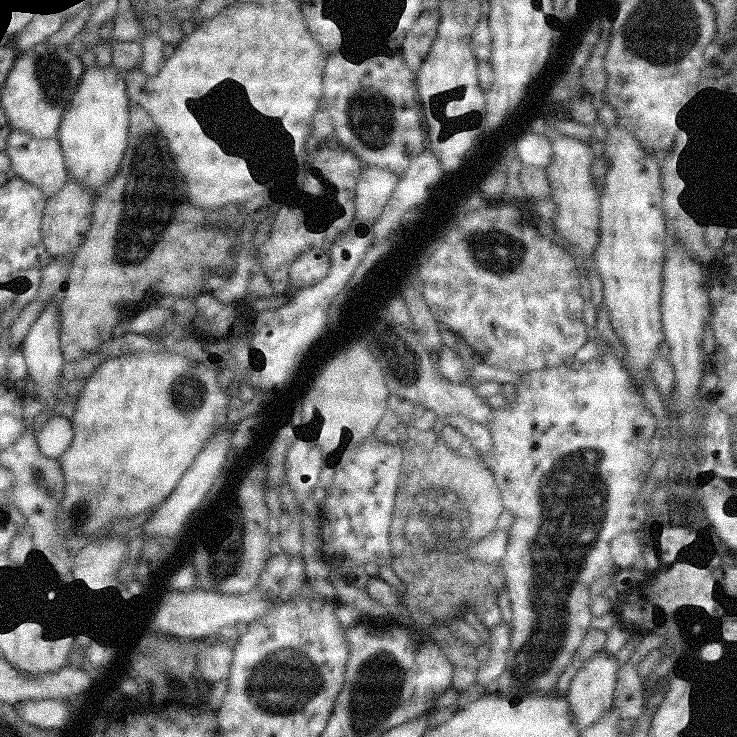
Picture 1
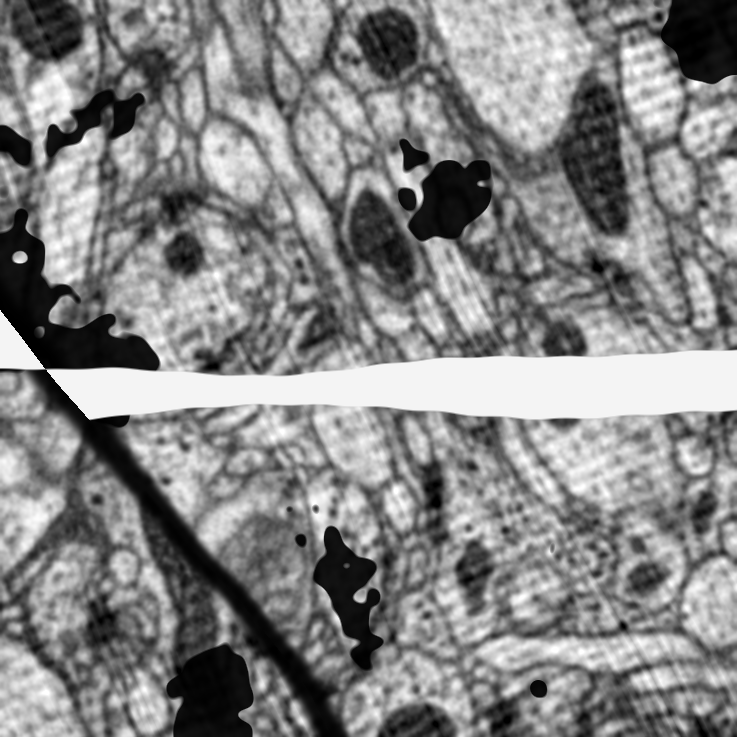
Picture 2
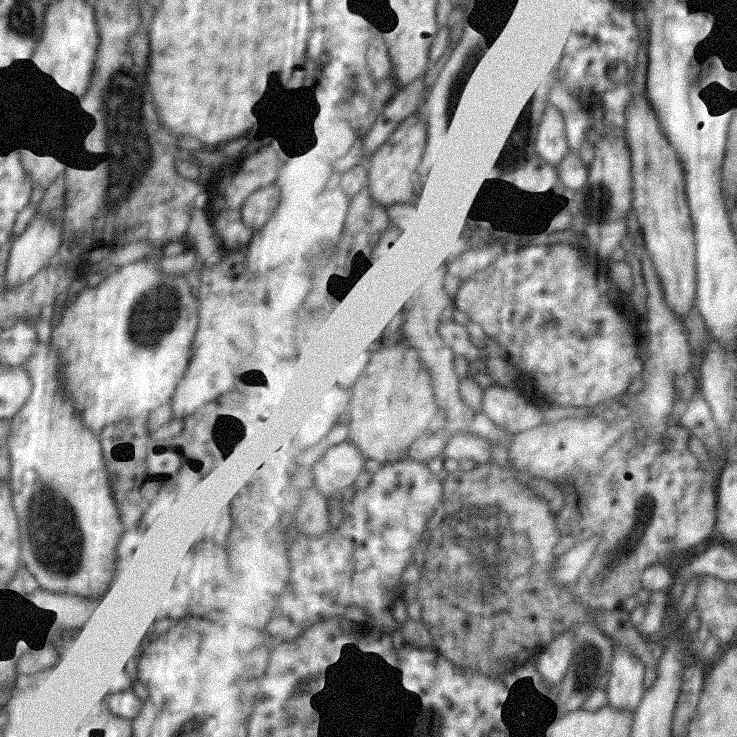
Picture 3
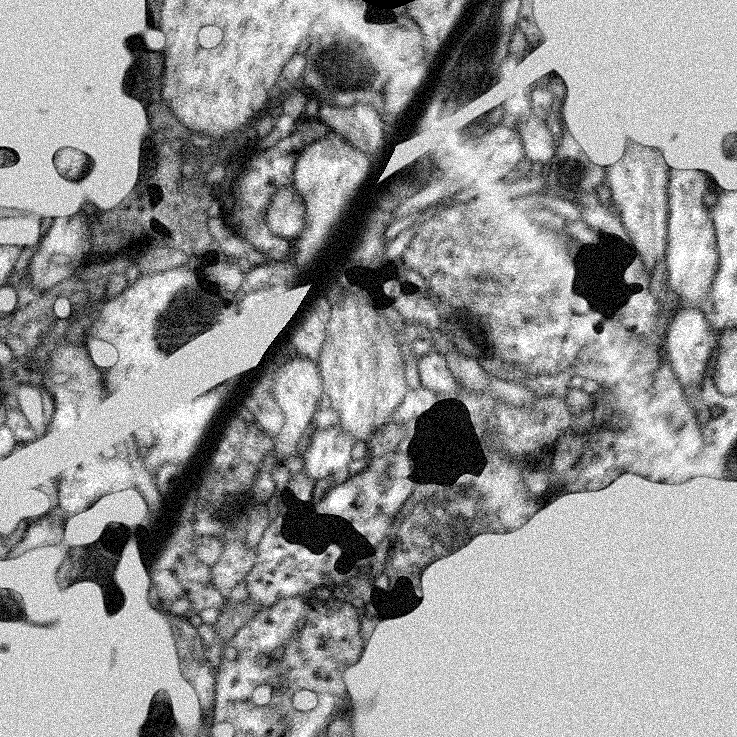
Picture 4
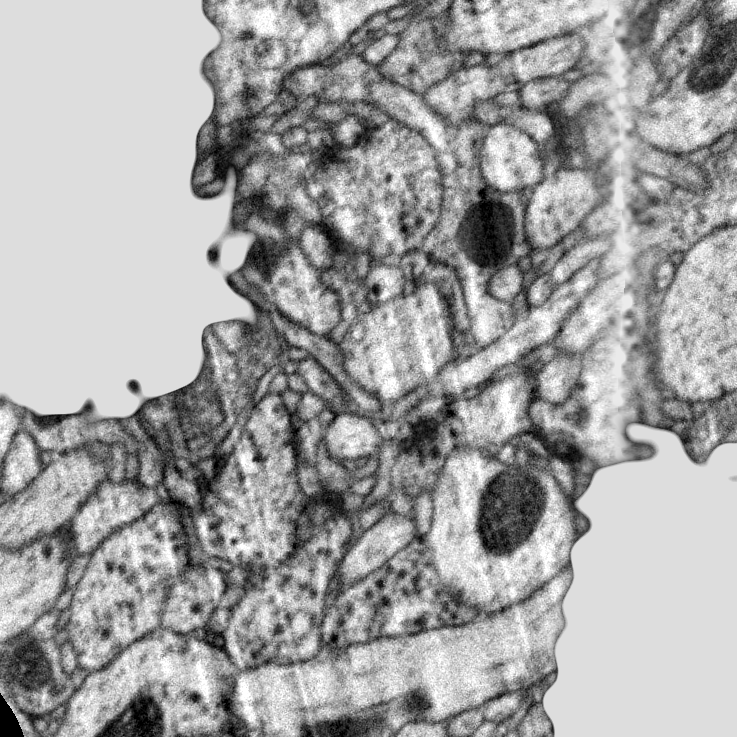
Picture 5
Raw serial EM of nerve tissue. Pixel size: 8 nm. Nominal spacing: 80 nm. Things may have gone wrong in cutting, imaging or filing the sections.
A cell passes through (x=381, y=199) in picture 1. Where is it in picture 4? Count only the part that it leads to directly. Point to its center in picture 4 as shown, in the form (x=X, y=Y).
(x=360, y=128)

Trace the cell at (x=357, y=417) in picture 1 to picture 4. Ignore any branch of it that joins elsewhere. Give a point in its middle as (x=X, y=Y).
(x=365, y=368)

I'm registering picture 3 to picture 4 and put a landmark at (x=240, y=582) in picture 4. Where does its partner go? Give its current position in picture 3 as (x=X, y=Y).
(x=270, y=604)

